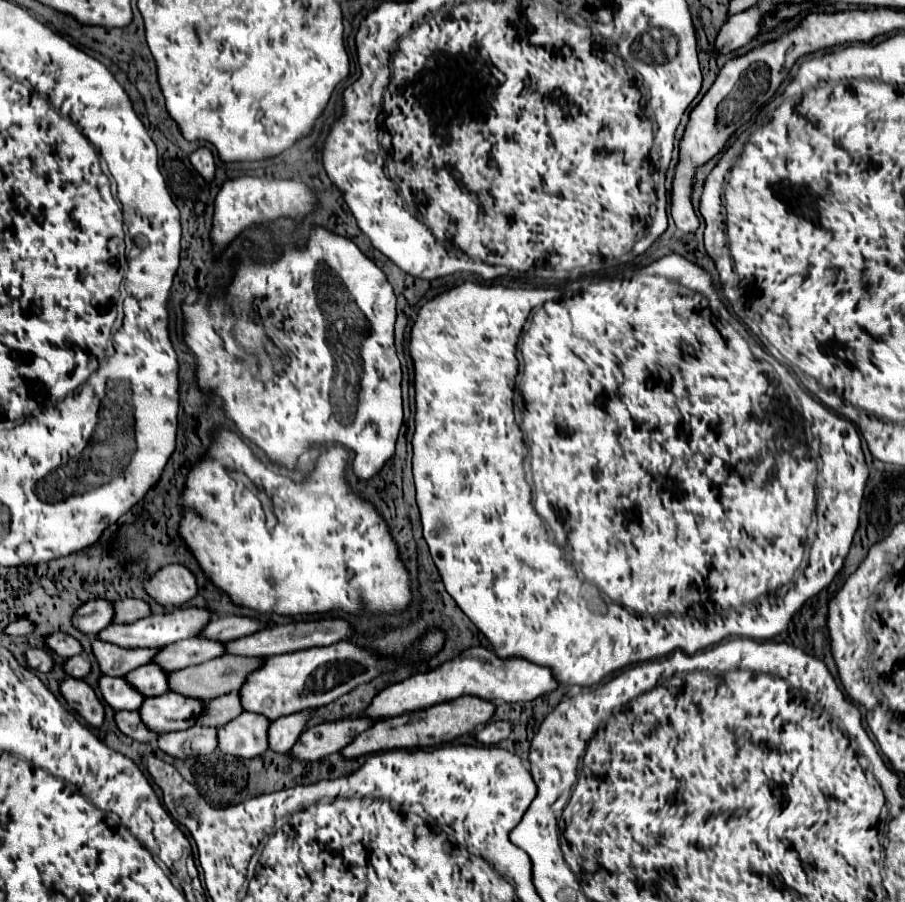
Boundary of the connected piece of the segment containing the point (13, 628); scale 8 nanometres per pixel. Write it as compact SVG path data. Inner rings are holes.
M19 619L15 623L9 623L3 633L5 635L29 635L33 631L33 623L29 623L27 619Z

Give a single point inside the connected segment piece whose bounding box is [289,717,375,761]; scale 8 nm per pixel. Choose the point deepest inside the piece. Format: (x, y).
(317, 742)

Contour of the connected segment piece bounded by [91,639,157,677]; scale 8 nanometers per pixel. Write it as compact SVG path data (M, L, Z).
M95 639L91 643L93 655L99 663L99 669L103 675L111 677L125 677L129 671L151 663L151 655L155 655L155 649L119 649L117 645L107 645L105 641Z

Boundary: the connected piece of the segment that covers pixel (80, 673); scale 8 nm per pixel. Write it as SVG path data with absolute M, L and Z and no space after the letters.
M75 655L75 657L69 657L63 661L63 671L65 675L69 677L75 677L75 679L83 679L91 669L91 663L87 659L83 659L81 655Z

